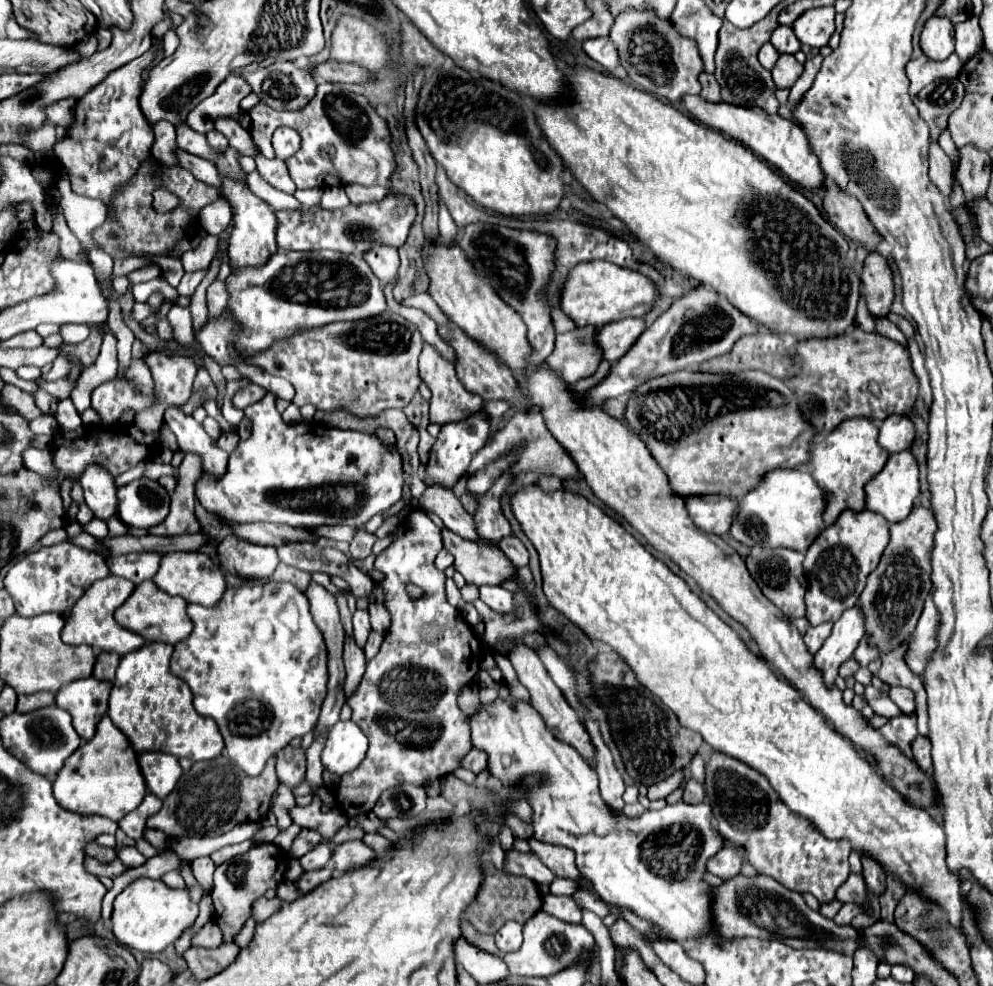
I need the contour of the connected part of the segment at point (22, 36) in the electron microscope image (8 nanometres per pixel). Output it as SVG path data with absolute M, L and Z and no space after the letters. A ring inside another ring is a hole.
M13 17L8 21L6 30L8 30L8 38L10 40L36 40L36 34L32 34L30 30L18 26L18 22Z

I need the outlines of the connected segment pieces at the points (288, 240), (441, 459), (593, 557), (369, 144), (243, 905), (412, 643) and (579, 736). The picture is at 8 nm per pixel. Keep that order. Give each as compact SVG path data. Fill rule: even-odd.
M386 196L380 202L346 206L344 210L278 210L276 212L276 242L284 250L338 250L344 254L362 254L378 244L392 244L400 248L406 242L408 230L414 222L416 208L404 196Z
M480 410L478 414L460 420L460 422L452 422L442 426L440 436L436 440L436 444L430 450L430 460L426 466L426 486L446 486L446 488L454 488L454 484L468 472L470 460L472 456L484 448L488 442L488 416Z
M528 484L510 496L510 508L522 532L538 550L544 594L556 610L574 622L590 640L602 640L614 648L632 666L638 680L678 716L682 726L700 732L704 742L716 752L728 754L764 774L794 814L810 818L826 838L848 838L852 848L876 858L886 872L898 874L910 890L940 904L948 912L950 922L960 928L964 902L958 876L970 880L970 874L966 874L966 870L960 874L948 870L942 826L938 826L926 810L910 806L888 786L868 760L854 750L852 742L840 736L796 688L776 676L764 658L752 654L742 638L724 624L682 578L646 552L614 518L580 494L564 488L546 492L538 484Z
M320 82L316 96L298 112L274 110L266 106L266 102L258 102L250 110L250 118L250 134L266 158L276 158L272 148L272 134L276 128L288 126L300 132L302 148L284 160L296 188L326 188L326 184L330 184L330 172L338 172L340 178L334 180L342 184L358 182L362 186L390 186L396 162L390 148L388 126L364 96L346 94L340 84ZM348 168L354 168L354 172L348 172Z
M256 844L246 854L234 856L224 864L216 866L214 886L210 890L210 896L214 902L214 914L218 926L224 930L224 942L232 942L232 936L240 932L244 922L252 916L252 902L264 896L268 888L276 888L282 882L284 872L288 868L288 860L290 858L282 848L274 844Z
M412 510L412 512L406 516L406 532L404 532L404 536L400 536L398 540L394 540L394 542L376 558L374 568L378 568L380 572L384 572L384 580L382 580L380 584L382 584L382 588L384 588L384 592L386 592L386 608L388 608L388 612L392 614L392 626L390 626L390 630L388 630L388 634L386 634L386 638L384 638L384 644L382 644L380 652L366 664L366 674L364 674L364 678L362 678L362 682L360 682L356 694L348 700L348 706L354 710L352 720L362 728L362 732L364 732L364 734L368 736L368 740L370 740L370 748L368 748L368 754L366 754L366 758L362 760L362 764L360 764L356 770L352 770L350 774L344 774L344 776L340 778L338 788L336 788L336 802L338 802L340 810L342 810L348 818L358 816L356 812L362 812L362 814L370 812L372 806L376 804L376 800L380 798L380 794L382 794L384 790L392 788L392 786L398 786L398 784L416 784L416 786L422 786L422 784L428 782L428 780L442 778L442 776L450 774L452 770L456 770L456 768L460 766L460 758L472 748L472 744L470 744L470 726L468 726L468 722L466 722L466 714L458 708L456 700L458 700L460 688L476 678L476 674L478 674L478 670L480 670L480 656L482 656L482 650L480 650L480 640L474 636L472 628L466 624L466 620L462 618L462 614L460 614L454 606L450 606L448 600L446 600L446 594L444 594L444 572L440 572L440 570L434 566L434 558L436 558L436 554L438 554L440 550L442 550L442 534L440 534L440 528L426 516L424 510ZM406 584L418 586L418 588L422 590L422 596L420 596L420 598L412 598L412 596L406 592Z
M516 642L514 648L510 648L510 652L508 652L508 660L512 662L512 666L514 666L516 674L518 674L518 680L528 688L528 692L530 692L530 704L542 714L546 726L550 726L552 732L558 734L558 738L560 738L562 742L566 742L566 744L574 746L576 750L580 750L580 754L582 754L586 760L590 760L590 764L594 764L596 750L594 750L594 746L592 746L592 742L590 742L590 736L588 736L588 732L586 732L586 728L584 728L584 724L582 724L578 712L566 702L566 698L562 696L560 688L552 682L552 678L548 676L544 664L540 662L538 654L536 654L532 648L528 648L526 644Z

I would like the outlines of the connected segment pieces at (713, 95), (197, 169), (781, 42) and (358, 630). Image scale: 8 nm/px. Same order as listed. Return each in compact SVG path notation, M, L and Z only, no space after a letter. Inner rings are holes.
M702 72L700 74L700 84L702 84L702 98L710 100L710 102L720 102L720 86L714 78L714 74L706 74Z
M178 150L178 158L180 158L180 166L182 166L182 168L186 168L186 170L188 170L190 174L194 174L198 180L202 180L202 182L218 188L220 196L224 196L224 194L222 194L222 182L218 182L220 174L218 174L218 170L216 170L216 166L214 166L212 162L204 160L204 158L198 158L198 156L192 156L192 154L184 152L184 150Z
M778 26L774 32L772 32L772 40L774 48L780 52L780 54L796 54L800 50L800 42L798 38L794 36L792 32L792 26Z
M356 610L354 612L354 640L362 648L370 634L370 616L368 610Z

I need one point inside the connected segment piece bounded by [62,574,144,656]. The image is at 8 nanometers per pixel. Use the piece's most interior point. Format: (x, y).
(91, 621)

